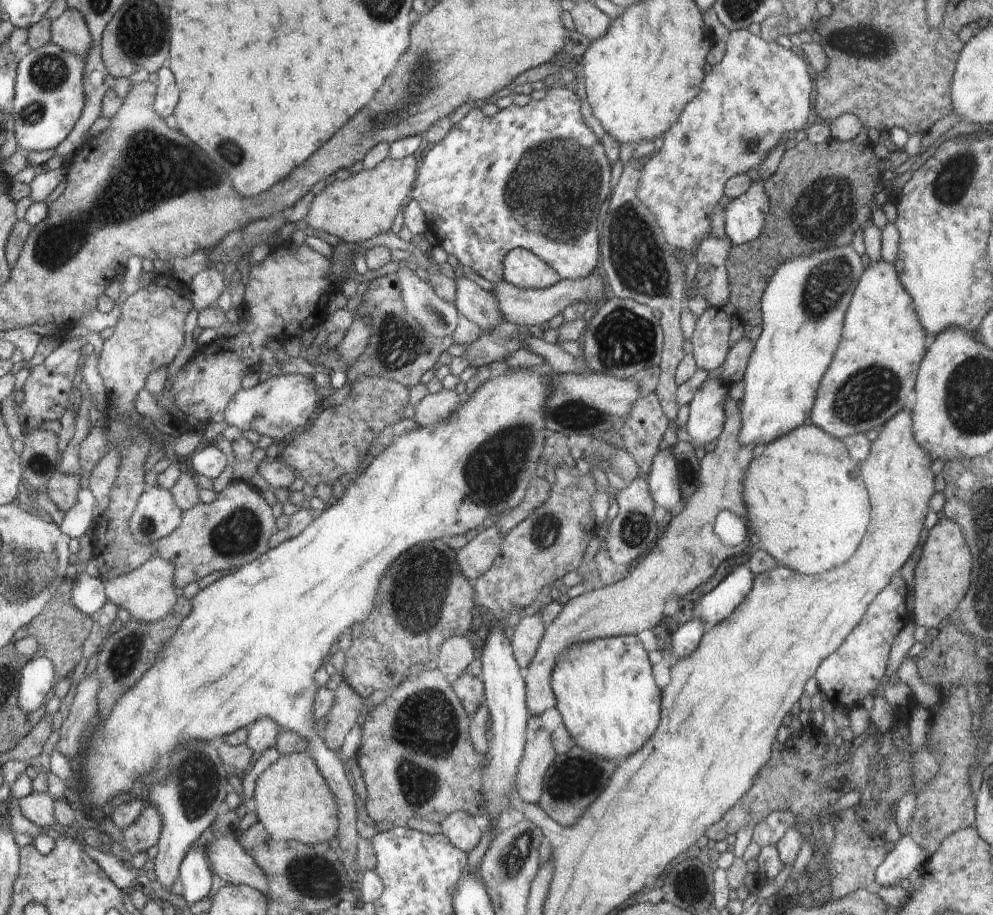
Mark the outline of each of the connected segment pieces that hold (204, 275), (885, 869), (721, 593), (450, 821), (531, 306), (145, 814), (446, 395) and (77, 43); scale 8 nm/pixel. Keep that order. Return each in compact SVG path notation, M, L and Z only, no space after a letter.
M208 267L192 278L193 303L199 312L215 304L218 297L228 288L228 281L216 269Z
M912 837L896 842L894 850L888 852L884 860L877 866L875 882L880 887L896 887L904 878L908 878L914 870L921 870L931 855Z
M740 565L718 586L698 599L694 604L694 617L704 623L705 631L732 614L752 590L753 580L753 572L747 566Z
M456 811L441 822L442 834L461 851L469 853L478 843L482 830L474 819L465 812Z
M599 269L592 272L588 277L578 280L560 279L556 284L545 289L525 289L514 286L507 280L497 282L491 293L496 299L497 307L500 309L504 321L517 324L519 327L538 329L546 327L547 323L559 312L574 302L588 301L595 304L601 297L608 297Z
M146 805L139 818L123 830L124 839L117 844L118 853L128 856L129 860L138 852L146 852L157 844L161 828L159 811L152 805Z
M442 389L428 393L415 406L414 420L420 427L431 427L433 424L453 417L457 406L462 402L462 395L456 391Z
M67 7L62 16L51 21L50 42L86 59L92 46L92 37L84 17L76 9Z

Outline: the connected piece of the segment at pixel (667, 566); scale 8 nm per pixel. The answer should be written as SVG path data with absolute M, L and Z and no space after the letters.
M728 397L725 403L725 423L716 448L702 458L698 490L690 496L682 512L672 518L668 530L657 540L655 548L642 556L636 566L628 569L626 576L617 583L570 599L561 608L560 614L546 626L534 658L523 671L526 704L532 712L530 717L541 716L548 708L557 706L550 677L559 654L565 648L580 641L602 637L649 636L651 628L662 620L664 604L670 594L677 594L680 598L704 584L728 556L750 550L748 543L736 547L726 546L713 532L718 513L723 510L739 516L746 524L749 522L743 500L742 479L756 446L739 441L741 428L741 404Z

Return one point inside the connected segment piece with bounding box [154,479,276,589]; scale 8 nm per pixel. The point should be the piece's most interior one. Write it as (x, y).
(231, 531)

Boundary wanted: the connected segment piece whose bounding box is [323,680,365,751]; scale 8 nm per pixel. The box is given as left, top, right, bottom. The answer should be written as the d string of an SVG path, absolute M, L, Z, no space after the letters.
M341 681L335 690L335 699L326 715L324 742L329 749L340 751L344 737L352 727L357 724L362 703L365 700L348 686L346 681Z

